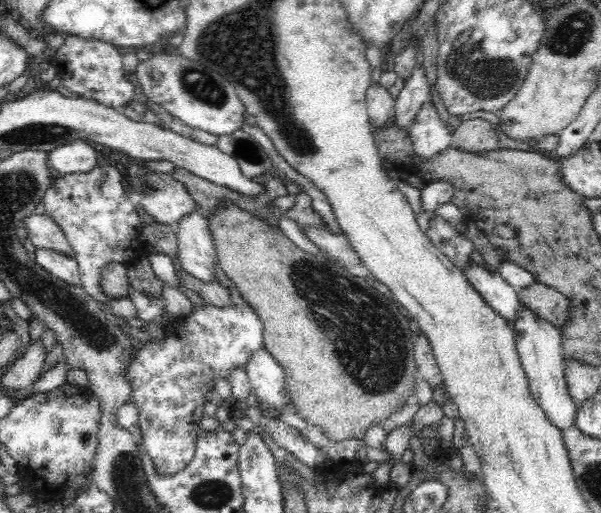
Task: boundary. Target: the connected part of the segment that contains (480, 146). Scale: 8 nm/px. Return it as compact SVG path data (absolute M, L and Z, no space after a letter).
M469 119L452 130L453 148L469 152L469 154L483 154L497 150L499 139L496 128L487 120Z

